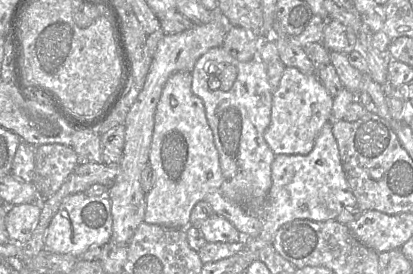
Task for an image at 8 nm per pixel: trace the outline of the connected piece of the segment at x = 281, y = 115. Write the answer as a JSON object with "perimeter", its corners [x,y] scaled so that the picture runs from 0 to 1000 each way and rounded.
{"perimeter":[[[692,245],[676,318],[659,347],[656,442],[639,507],[666,566],[743,566],[782,460],[804,427],[806,354],[768,274],[741,274]]]}

